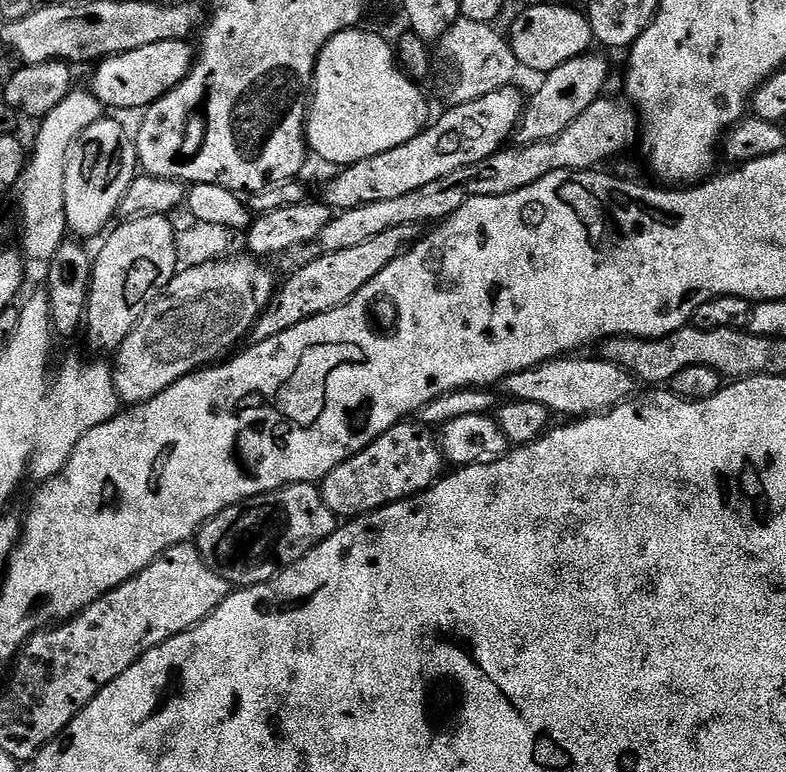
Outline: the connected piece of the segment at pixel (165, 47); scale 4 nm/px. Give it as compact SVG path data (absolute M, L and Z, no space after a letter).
M167 40L154 42L154 46L142 46L138 50L109 56L95 65L90 91L100 99L105 109L140 108L147 109L158 98L162 98L178 82L188 77L188 71L194 63L194 48L188 40Z

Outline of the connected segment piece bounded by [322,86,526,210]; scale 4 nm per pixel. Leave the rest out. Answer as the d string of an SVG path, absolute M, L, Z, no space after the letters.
M509 86L468 104L449 107L445 116L438 117L436 124L435 120L429 123L424 131L410 138L410 142L337 171L340 173L324 188L323 203L333 210L343 210L386 198L402 198L402 194L410 194L437 178L446 178L446 174L454 174L454 170L462 170L462 166L474 166L474 162L490 158L513 139L524 117L525 103L526 96L516 86Z

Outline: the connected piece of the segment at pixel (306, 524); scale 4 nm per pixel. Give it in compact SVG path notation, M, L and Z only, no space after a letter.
M291 484L222 510L201 526L194 543L204 557L214 561L215 567L228 579L229 585L247 586L274 579L282 566L298 562L310 554L310 550L330 538L337 527L338 517L332 513L316 484Z

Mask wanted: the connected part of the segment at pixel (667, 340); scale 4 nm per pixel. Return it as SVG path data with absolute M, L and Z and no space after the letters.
M689 326L687 328L683 328L682 330L678 330L674 334L670 334L669 336L663 336L662 338L658 338L657 340L643 340L640 336L612 336L606 341L603 341L599 345L598 348L598 356L599 359L605 360L606 362L614 362L618 366L622 366L626 369L627 372L631 374L631 376L636 377L639 381L644 383L644 380L648 384L648 386L664 386L672 381L674 378L674 374L678 374L682 370L686 370L686 366L710 366L716 373L721 376L721 378L727 378L729 381L733 380L742 380L745 376L750 376L761 371L760 368L760 344L761 341L757 338L753 332L747 330L741 330L739 328L697 328L695 326Z

